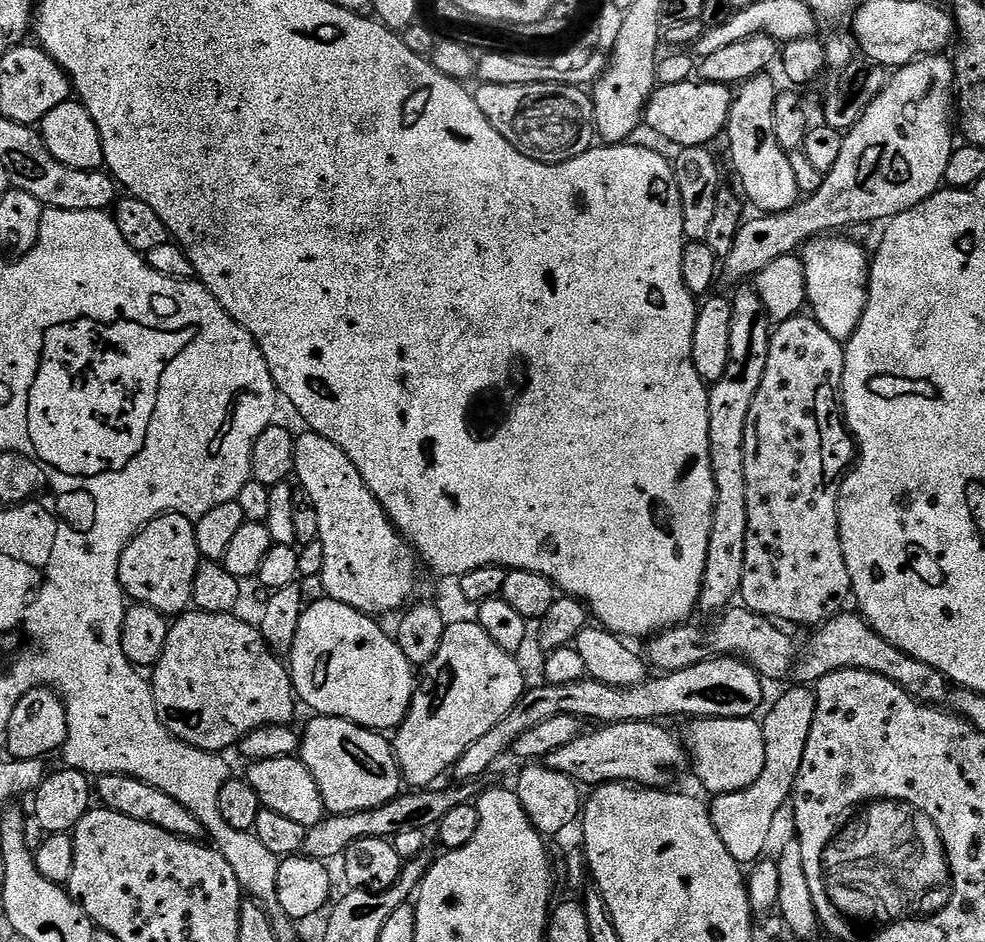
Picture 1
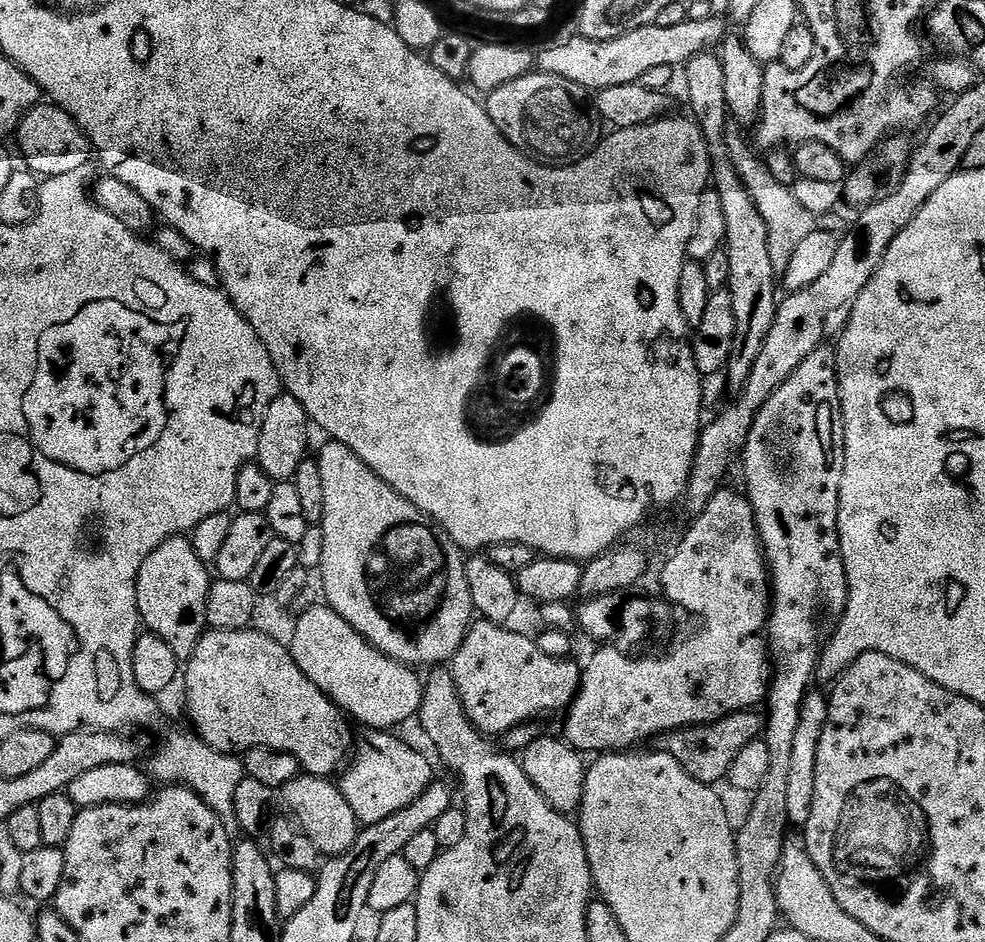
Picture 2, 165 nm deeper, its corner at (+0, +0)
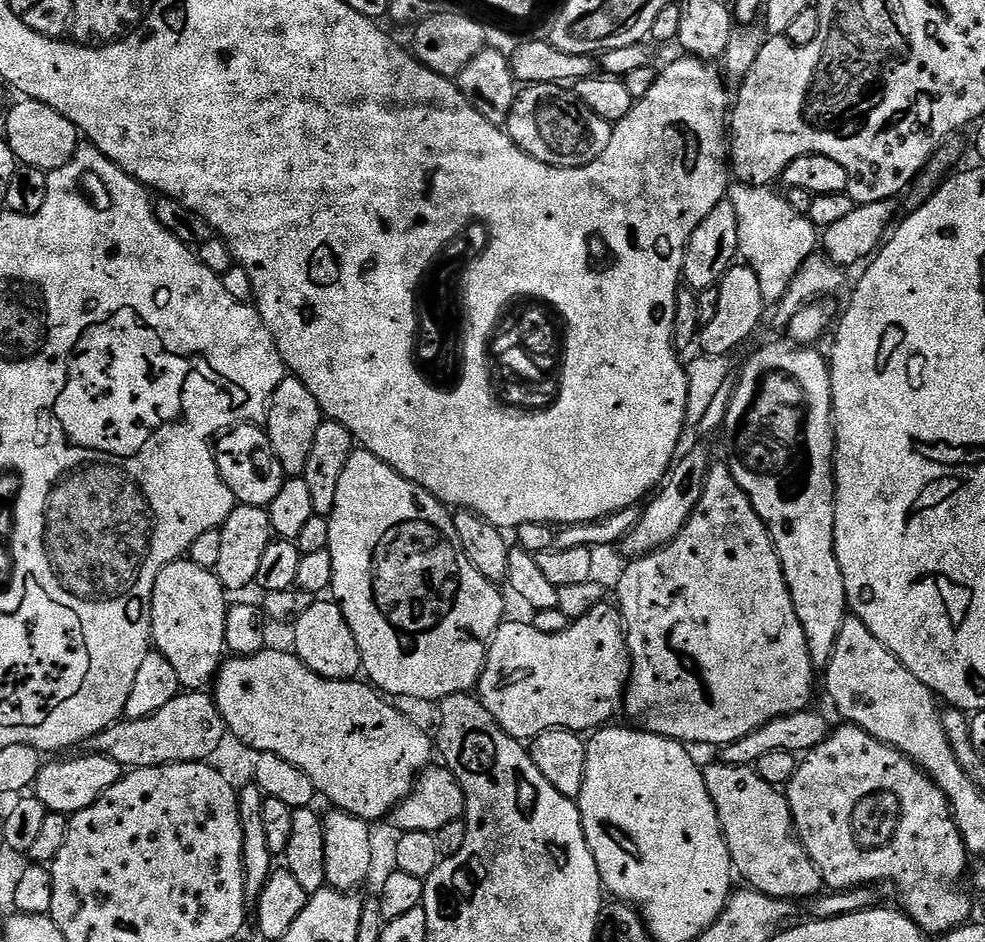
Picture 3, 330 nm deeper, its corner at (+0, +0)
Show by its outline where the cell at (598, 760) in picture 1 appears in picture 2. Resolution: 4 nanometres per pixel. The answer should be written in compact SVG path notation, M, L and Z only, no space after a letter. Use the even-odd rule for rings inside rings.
M749 710L746 712L731 712L729 716L724 716L721 720L715 720L713 724L697 724L694 728L679 728L673 732L663 732L655 737L654 748L658 752L668 752L698 782L719 785L727 781L728 772L734 766L734 758L750 746L750 742L761 739L764 730L764 720L759 711Z

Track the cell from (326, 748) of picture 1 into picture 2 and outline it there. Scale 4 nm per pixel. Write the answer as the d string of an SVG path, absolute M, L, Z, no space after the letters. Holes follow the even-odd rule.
M368 730L365 736L355 741L350 763L343 769L338 783L346 802L350 802L350 810L354 810L361 825L377 824L382 818L390 818L390 814L398 814L398 810L406 810L425 790L434 783L432 764L416 748L411 748L404 740L388 730Z

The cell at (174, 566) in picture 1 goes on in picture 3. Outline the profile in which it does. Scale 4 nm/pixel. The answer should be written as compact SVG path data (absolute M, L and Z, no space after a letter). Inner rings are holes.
M187 558L166 565L158 574L158 582L154 582L152 595L152 643L155 651L161 652L170 661L170 666L174 666L181 689L204 690L215 681L220 665L226 659L224 643L226 618L230 607L230 600L227 598L229 599L226 589L220 585L215 571L198 566Z

